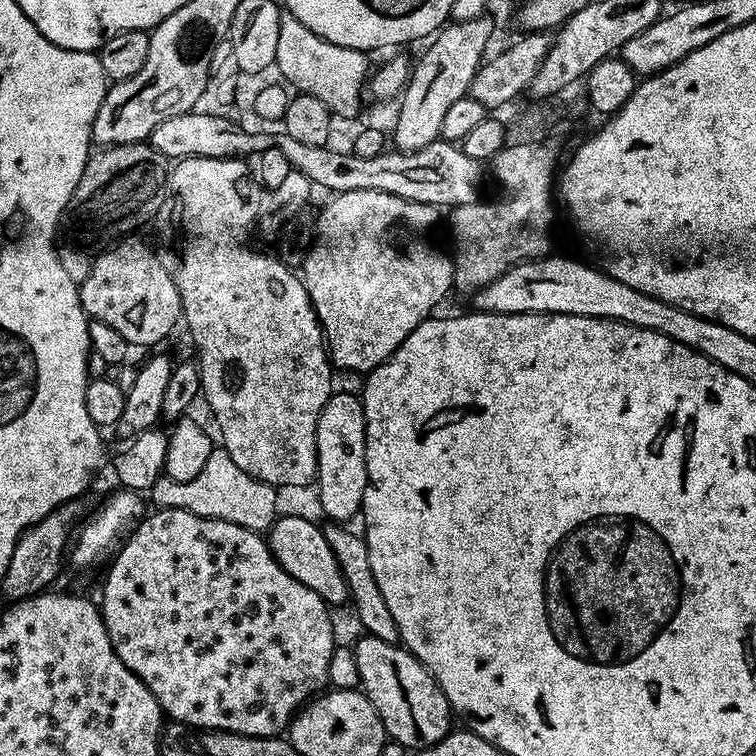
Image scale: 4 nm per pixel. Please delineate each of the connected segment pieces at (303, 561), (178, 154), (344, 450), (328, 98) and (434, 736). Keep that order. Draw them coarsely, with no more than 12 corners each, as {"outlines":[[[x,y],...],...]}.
{"outlines":[[[280,514],[266,539],[278,566],[329,606],[348,586],[319,523]],[[183,112],[154,126],[169,162],[248,158],[269,137],[235,119]],[[333,391],[316,427],[320,508],[361,511],[368,485],[359,395]],[[280,13],[276,63],[333,117],[359,117],[369,57]],[[399,643],[354,644],[360,688],[387,739],[429,748],[454,713]]]}

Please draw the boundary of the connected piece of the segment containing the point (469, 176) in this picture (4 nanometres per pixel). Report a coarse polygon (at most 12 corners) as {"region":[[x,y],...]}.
{"region":[[441,138],[374,158],[278,147],[332,194],[378,190],[444,210],[481,199],[481,161]]}

